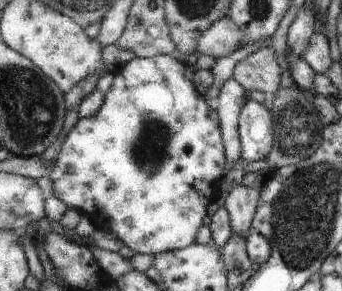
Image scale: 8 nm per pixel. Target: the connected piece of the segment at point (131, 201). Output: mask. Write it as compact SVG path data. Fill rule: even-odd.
M160 55L155 57L135 57L124 68L116 73L112 88L107 92L104 106L98 114L90 118L80 118L68 134L51 172L54 181L55 196L62 200L68 208L81 210L89 215L96 224L96 228L117 235L126 245L130 253L144 253L159 255L168 251L177 251L188 248L196 242L200 228L206 222L206 214L210 204L214 203L222 184L222 172L226 168L224 148L222 148L222 124L218 111L206 102L204 94L196 89L192 82L188 68L177 58Z

